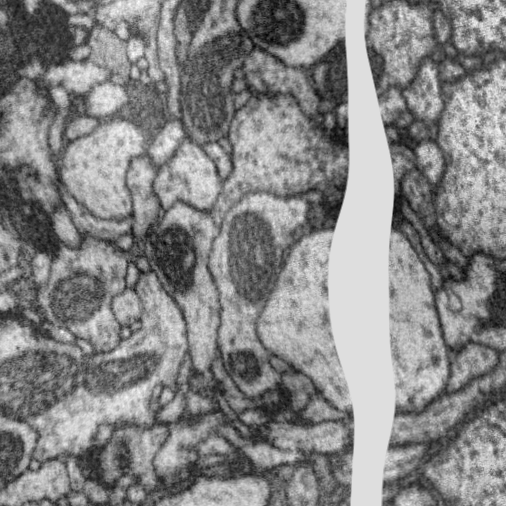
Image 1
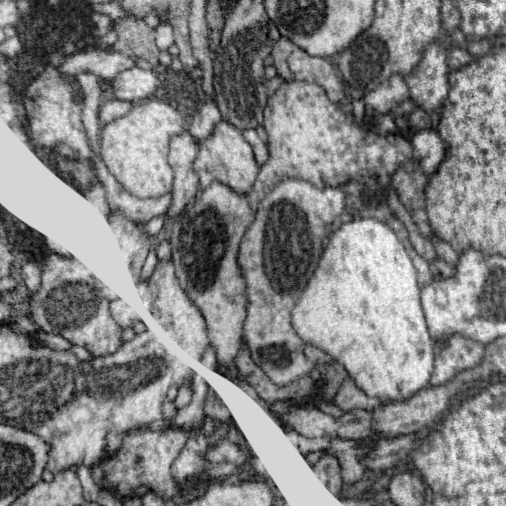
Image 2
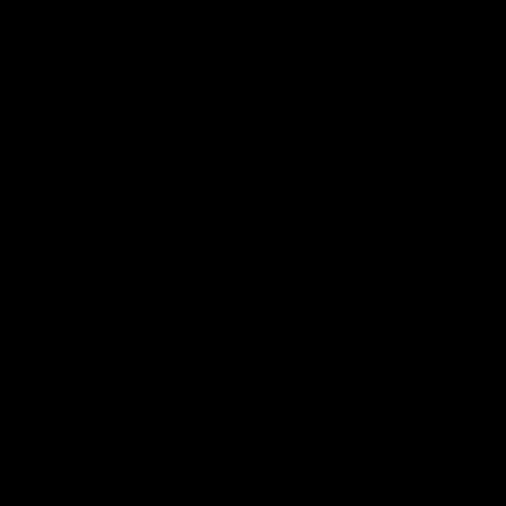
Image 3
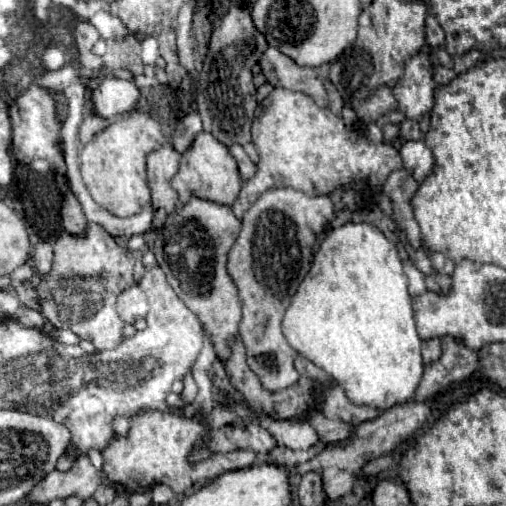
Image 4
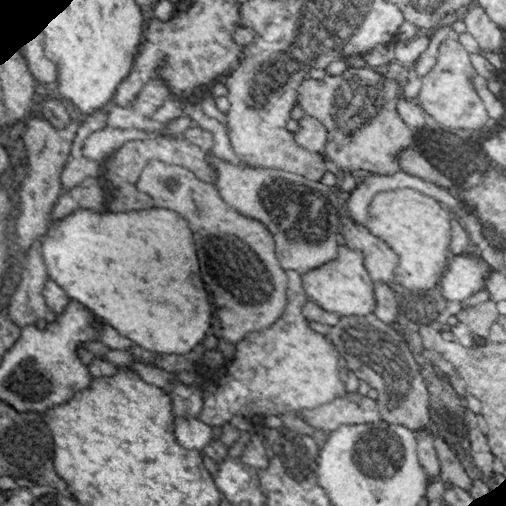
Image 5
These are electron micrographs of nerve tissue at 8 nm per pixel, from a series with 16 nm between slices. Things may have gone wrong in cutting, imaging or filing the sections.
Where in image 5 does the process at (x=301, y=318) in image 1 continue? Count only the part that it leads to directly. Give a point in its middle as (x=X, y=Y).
(x=138, y=271)

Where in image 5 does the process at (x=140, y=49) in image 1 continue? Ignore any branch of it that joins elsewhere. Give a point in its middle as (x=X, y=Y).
(x=460, y=334)

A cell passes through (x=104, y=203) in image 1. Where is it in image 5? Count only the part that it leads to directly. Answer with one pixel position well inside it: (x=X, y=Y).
(x=416, y=227)

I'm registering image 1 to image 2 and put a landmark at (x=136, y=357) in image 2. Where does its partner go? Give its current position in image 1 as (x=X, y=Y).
(x=128, y=355)

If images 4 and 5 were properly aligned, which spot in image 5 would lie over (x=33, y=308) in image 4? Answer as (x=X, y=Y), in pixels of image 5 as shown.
(x=382, y=67)

